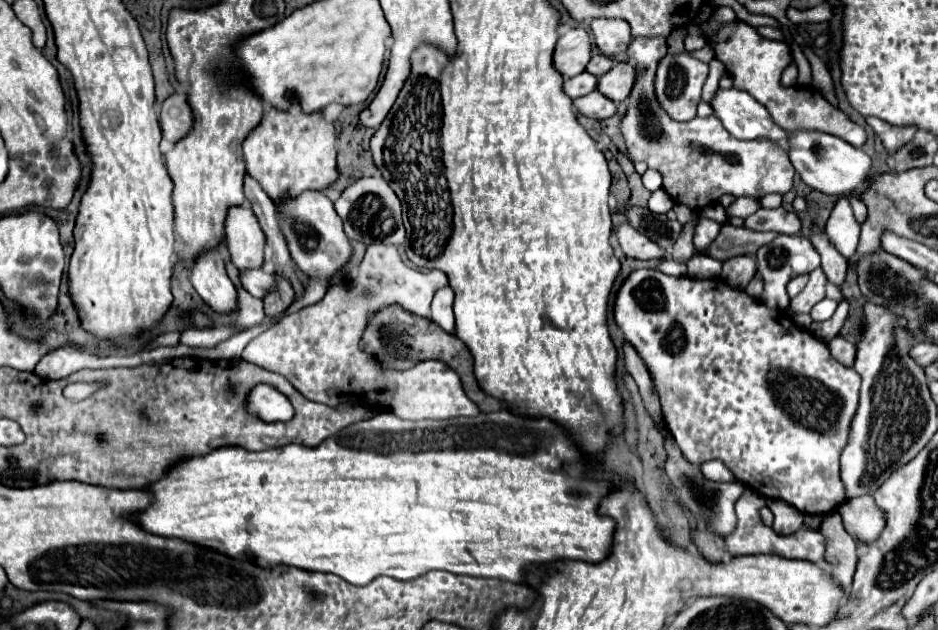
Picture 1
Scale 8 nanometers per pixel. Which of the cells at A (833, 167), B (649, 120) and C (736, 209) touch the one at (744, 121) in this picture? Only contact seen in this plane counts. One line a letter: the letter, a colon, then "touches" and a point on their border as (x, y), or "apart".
A: touches (787, 139)
B: touches (746, 139)
C: apart

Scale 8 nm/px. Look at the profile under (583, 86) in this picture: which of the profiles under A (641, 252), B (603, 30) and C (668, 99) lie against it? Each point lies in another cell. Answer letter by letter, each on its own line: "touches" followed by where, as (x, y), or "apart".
A: apart
B: apart
C: apart

